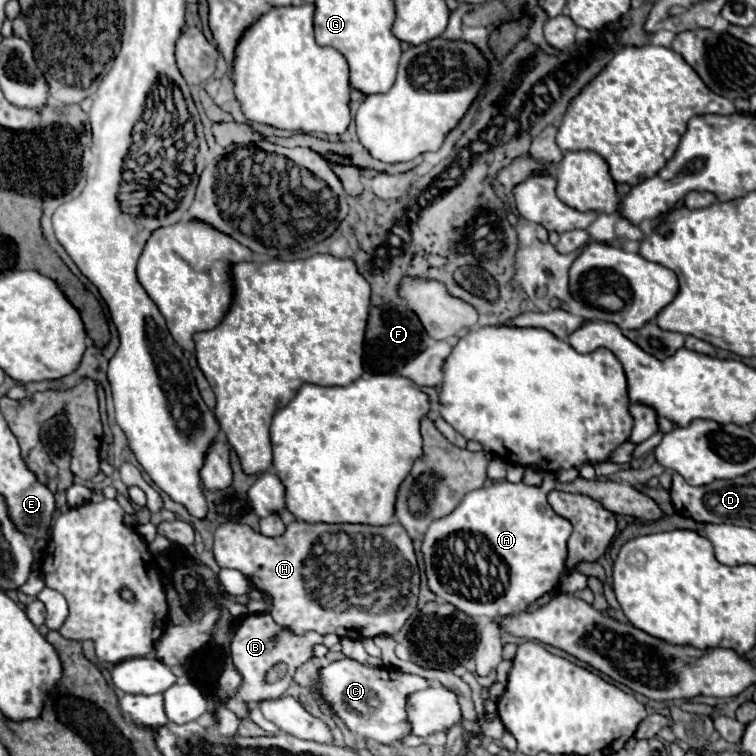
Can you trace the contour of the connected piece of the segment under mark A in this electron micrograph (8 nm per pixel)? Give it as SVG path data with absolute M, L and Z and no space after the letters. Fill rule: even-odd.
M507 480L493 482L491 486L477 488L473 492L467 492L461 504L441 520L433 520L433 524L427 528L421 552L423 556L435 556L435 546L439 540L449 538L455 532L477 532L485 536L485 558L487 558L487 572L485 572L485 604L477 604L477 600L465 600L465 596L457 596L449 584L441 584L437 576L427 576L429 590L443 602L453 604L457 610L465 612L467 616L511 616L521 614L527 610L529 604L539 600L543 594L557 592L559 578L565 572L565 560L567 560L567 540L571 534L571 524L563 516L557 516L553 508L547 502L547 488L535 488L527 486L523 482L513 484Z

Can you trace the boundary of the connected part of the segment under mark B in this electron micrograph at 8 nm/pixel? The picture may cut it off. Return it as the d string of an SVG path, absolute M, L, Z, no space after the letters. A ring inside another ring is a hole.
M249 614L241 622L237 622L237 630L231 642L231 656L233 656L235 668L239 670L243 678L243 684L239 688L239 698L245 702L257 702L263 698L279 698L289 688L297 666L301 666L313 656L311 648L319 644L321 640L323 636L317 632L307 632L301 636L297 636L295 632L289 632L287 628L277 626L269 614ZM279 662L287 664L287 674L277 682L267 682L265 676L269 668Z

